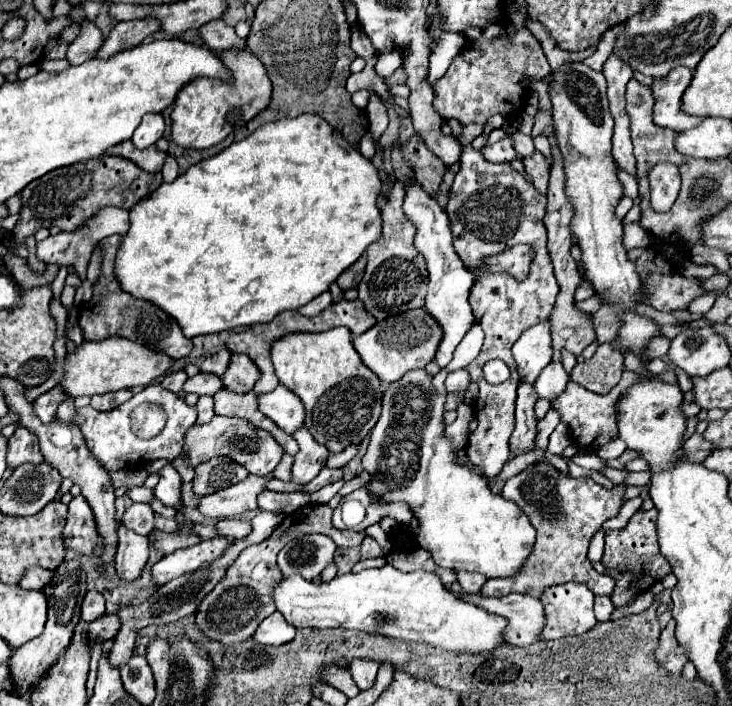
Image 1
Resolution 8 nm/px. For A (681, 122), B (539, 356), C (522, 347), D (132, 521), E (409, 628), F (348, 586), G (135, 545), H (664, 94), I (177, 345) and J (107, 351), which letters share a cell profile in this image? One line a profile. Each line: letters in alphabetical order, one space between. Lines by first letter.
A H
B C
D
E F
G
I
J

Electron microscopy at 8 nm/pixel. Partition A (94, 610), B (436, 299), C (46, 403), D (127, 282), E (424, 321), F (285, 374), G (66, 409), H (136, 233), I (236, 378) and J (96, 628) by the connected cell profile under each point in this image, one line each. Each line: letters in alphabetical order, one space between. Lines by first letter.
A
B
C
D H
E
F
G
I
J

